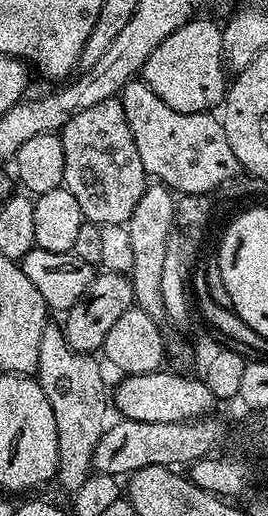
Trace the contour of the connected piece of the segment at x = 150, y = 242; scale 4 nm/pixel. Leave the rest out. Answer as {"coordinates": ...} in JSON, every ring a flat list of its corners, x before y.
{"coordinates":[[161,183,147,184,136,211,132,211,128,228,132,235,132,267,128,274,134,288,134,299,137,308,150,313,155,319,164,313,164,299,160,289,160,274,164,268,164,251,168,251,168,239,176,229,176,197,171,190]]}

